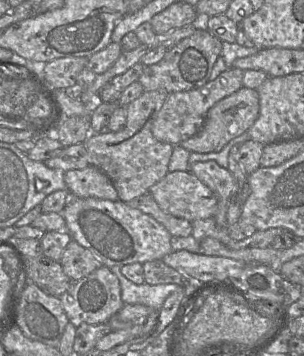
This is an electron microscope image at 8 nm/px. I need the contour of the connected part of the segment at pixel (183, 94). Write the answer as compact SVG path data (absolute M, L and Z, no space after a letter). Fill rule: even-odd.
M231 67L202 87L170 93L152 124L154 137L158 141L178 145L196 135L202 129L208 111L218 101L243 87L243 76L242 69Z

